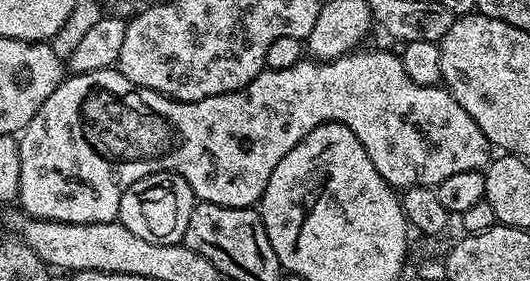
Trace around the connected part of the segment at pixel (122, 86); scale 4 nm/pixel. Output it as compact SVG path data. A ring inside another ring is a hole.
M368 49L365 53L353 51L344 57L333 61L318 61L313 59L301 59L294 67L286 67L282 71L274 71L265 68L258 74L245 89L239 89L226 95L214 95L210 99L201 101L174 101L170 97L164 97L158 91L150 91L141 85L130 83L126 75L120 73L119 68L95 69L89 73L77 73L65 76L61 85L38 107L34 119L30 119L28 126L19 134L20 158L22 159L22 179L20 180L20 195L18 205L24 208L23 212L30 217L37 217L43 221L57 221L58 223L110 223L120 216L120 204L122 195L138 179L142 179L151 173L177 173L190 183L190 187L196 192L200 201L209 201L222 207L234 207L235 209L247 209L255 206L260 197L266 191L266 183L270 183L270 175L274 175L274 167L286 156L288 152L299 143L314 127L325 125L333 121L342 123L358 135L358 143L366 147L366 155L370 155L370 163L386 179L386 183L397 191L405 191L416 186L435 187L442 183L442 179L449 175L458 175L458 171L483 170L490 160L490 146L486 135L482 135L482 127L466 111L462 111L462 103L454 99L447 89L440 85L419 85L406 75L406 67L402 67L402 59L395 52L387 53L384 49Z

